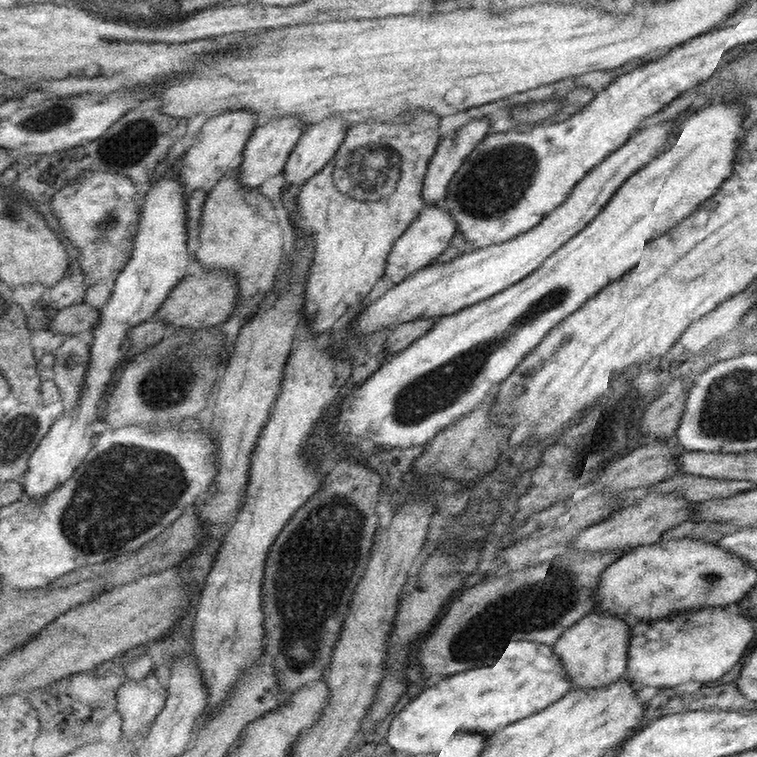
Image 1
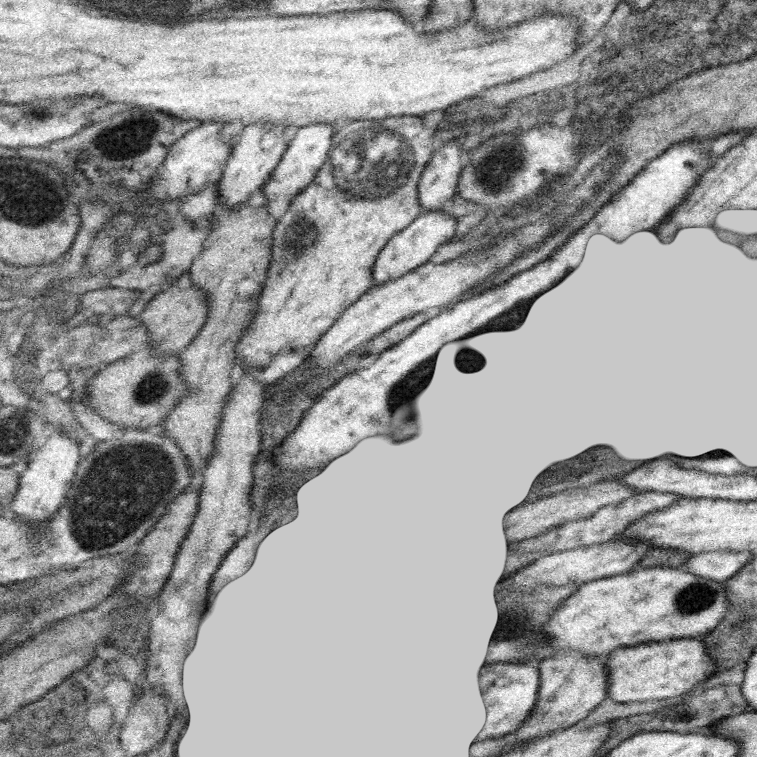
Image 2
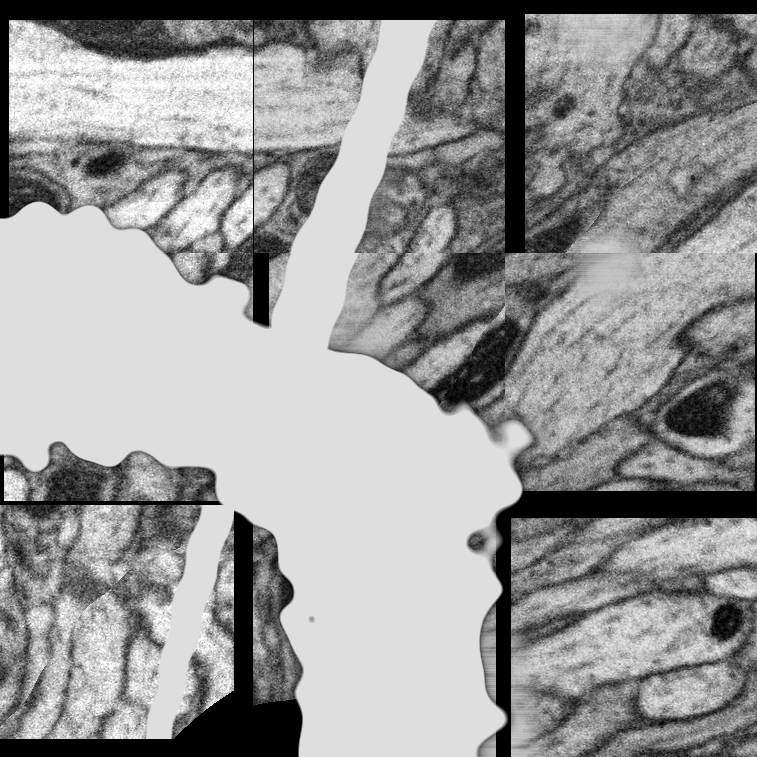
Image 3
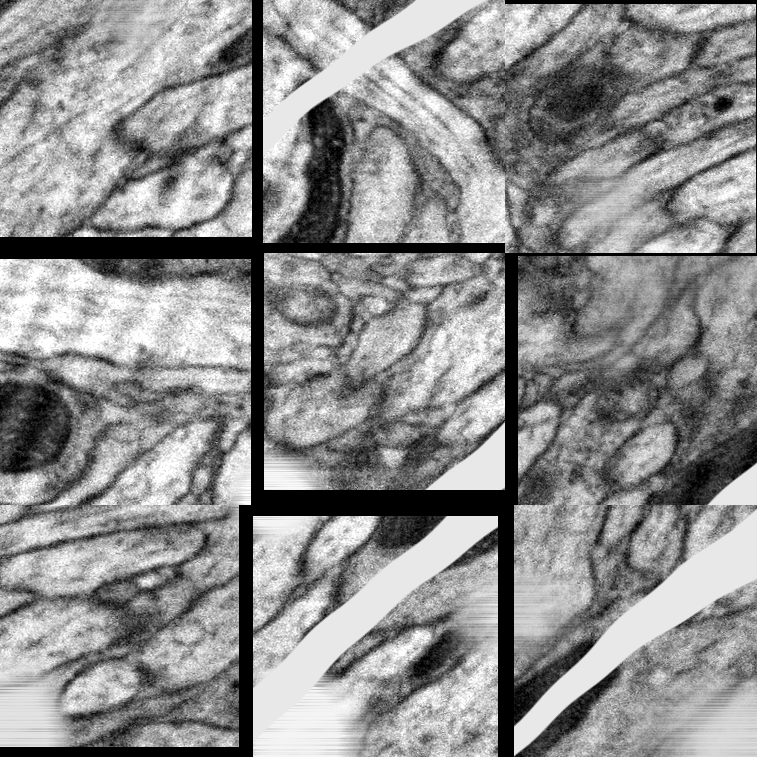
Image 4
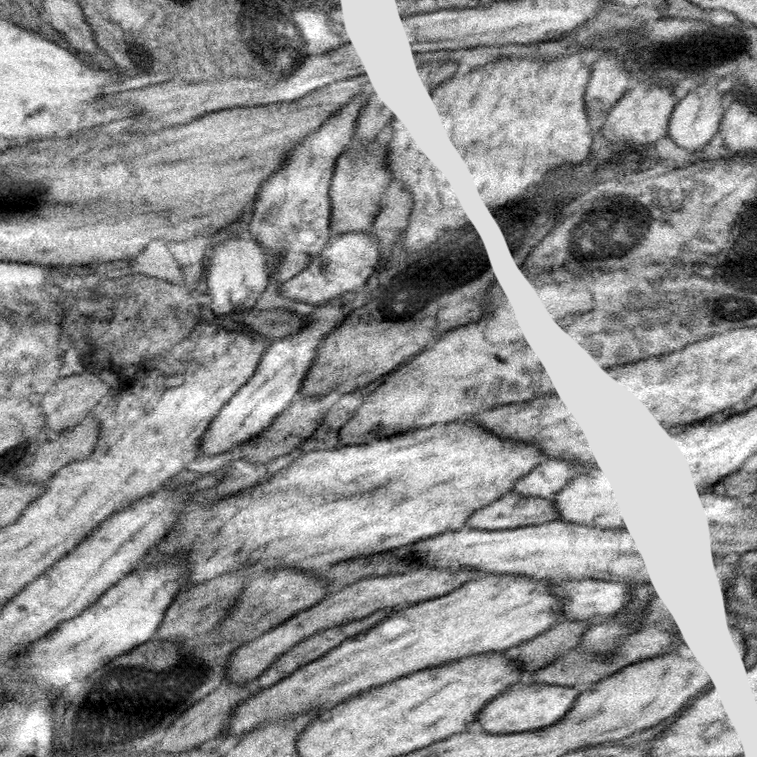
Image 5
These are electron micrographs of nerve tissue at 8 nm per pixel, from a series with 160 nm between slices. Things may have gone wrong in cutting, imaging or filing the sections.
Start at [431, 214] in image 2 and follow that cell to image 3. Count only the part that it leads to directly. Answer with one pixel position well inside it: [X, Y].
[430, 253]

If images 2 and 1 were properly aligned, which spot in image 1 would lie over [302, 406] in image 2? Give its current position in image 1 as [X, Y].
[297, 418]

